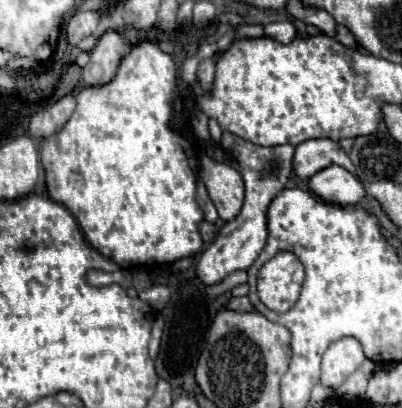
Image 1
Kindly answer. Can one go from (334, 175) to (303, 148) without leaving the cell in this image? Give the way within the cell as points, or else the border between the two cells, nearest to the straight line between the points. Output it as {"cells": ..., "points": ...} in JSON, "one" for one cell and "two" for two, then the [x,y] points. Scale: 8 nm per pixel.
{"cells":"two","points":[[308,179],[319,172],[319,170],[332,165],[342,166],[356,175]]}

